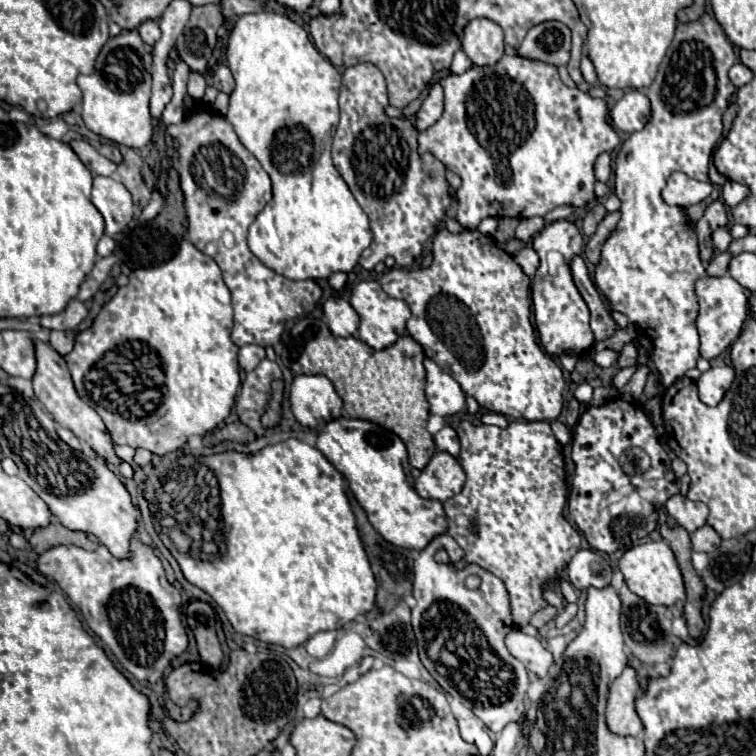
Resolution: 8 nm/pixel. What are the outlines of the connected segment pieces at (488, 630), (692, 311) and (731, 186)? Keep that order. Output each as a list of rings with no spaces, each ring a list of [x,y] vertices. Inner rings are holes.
[[[438,535],[414,561],[414,597],[418,605],[412,609],[412,627],[420,651],[420,661],[430,675],[456,701],[470,707],[488,729],[502,731],[510,721],[518,719],[524,707],[524,693],[528,691],[526,667],[510,655],[504,637],[518,627],[512,621],[508,591],[490,571],[468,565],[456,571],[450,565],[434,561],[434,553],[444,549],[452,561],[460,561],[464,551],[450,535]],[[478,575],[482,585],[474,591],[466,589],[464,579]]]
[[[702,15],[694,23],[680,23],[676,27],[676,35],[668,49],[668,55],[660,63],[658,75],[646,91],[652,103],[652,119],[642,131],[630,133],[630,137],[620,145],[620,151],[616,153],[614,191],[622,201],[622,219],[618,221],[614,233],[602,249],[600,265],[594,271],[594,281],[602,295],[606,295],[606,301],[612,309],[624,313],[630,321],[638,323],[642,331],[648,331],[648,339],[654,343],[652,363],[660,371],[662,383],[666,387],[670,387],[676,379],[684,377],[688,369],[694,369],[696,361],[700,359],[696,333],[698,295],[694,285],[700,277],[706,275],[706,269],[700,259],[694,221],[688,217],[684,207],[666,205],[660,193],[668,175],[676,169],[690,169],[692,177],[708,177],[712,151],[722,139],[722,113],[728,107],[730,95],[736,91],[736,87],[728,79],[728,71],[734,63],[734,47],[716,19],[712,19],[710,15]]]
[[[726,181],[722,185],[722,199],[728,207],[736,207],[740,201],[748,197],[748,187],[736,183],[736,181]]]

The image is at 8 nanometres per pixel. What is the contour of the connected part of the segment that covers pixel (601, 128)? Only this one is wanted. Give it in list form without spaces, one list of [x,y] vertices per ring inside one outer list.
[[[504,55],[494,67],[472,67],[462,75],[446,75],[444,79],[440,79],[440,85],[444,89],[444,113],[442,117],[428,129],[420,131],[418,135],[418,147],[422,151],[430,151],[434,153],[450,171],[454,171],[456,175],[460,175],[462,179],[462,187],[458,189],[458,213],[456,219],[460,221],[462,227],[466,229],[476,229],[478,223],[486,217],[518,217],[518,219],[528,219],[528,217],[544,217],[548,211],[560,207],[560,205],[576,205],[582,207],[586,205],[590,199],[594,199],[594,171],[592,165],[596,161],[596,157],[604,151],[614,151],[620,143],[620,137],[616,133],[616,129],[612,127],[610,115],[608,115],[608,105],[604,99],[594,99],[588,93],[580,91],[580,89],[570,89],[566,87],[560,77],[558,77],[558,69],[550,63],[544,61],[536,61],[536,59],[526,59],[520,55]]]

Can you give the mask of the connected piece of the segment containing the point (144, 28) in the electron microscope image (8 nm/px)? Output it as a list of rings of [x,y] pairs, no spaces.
[[[144,21],[140,27],[140,37],[144,43],[148,45],[154,45],[158,39],[160,39],[160,27],[158,27],[158,21]]]

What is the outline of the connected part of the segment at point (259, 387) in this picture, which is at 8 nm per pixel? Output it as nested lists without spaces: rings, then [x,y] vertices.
[[[262,359],[260,365],[254,371],[246,373],[246,379],[242,381],[242,391],[236,401],[236,411],[240,421],[248,425],[258,437],[264,435],[260,417],[270,397],[270,383],[280,377],[282,377],[280,367],[270,359]]]

